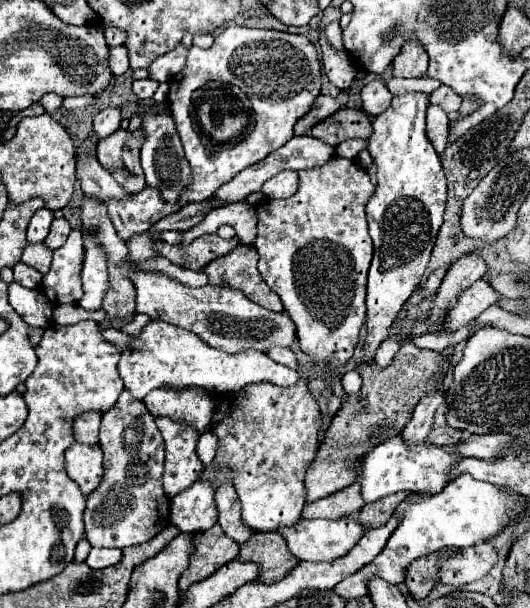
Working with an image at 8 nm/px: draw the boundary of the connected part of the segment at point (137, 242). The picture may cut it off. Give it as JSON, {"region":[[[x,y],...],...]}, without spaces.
{"region":[[[148,233],[142,235],[134,235],[128,241],[128,249],[130,249],[130,261],[142,261],[142,259],[150,259],[150,257],[158,257],[156,251],[152,249],[152,241],[148,237]]]}

